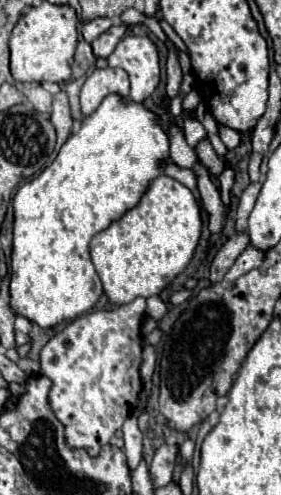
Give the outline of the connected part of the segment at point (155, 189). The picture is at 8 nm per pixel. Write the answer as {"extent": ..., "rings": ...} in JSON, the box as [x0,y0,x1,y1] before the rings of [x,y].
{"extent":[90,175,202,305],"rings":[[[166,175],[156,177],[134,209],[130,209],[122,219],[114,221],[108,229],[94,235],[90,241],[92,263],[104,285],[104,293],[108,295],[110,301],[118,305],[130,303],[136,297],[148,299],[152,295],[158,295],[166,285],[170,285],[188,267],[198,247],[200,235],[202,235],[202,215],[200,215],[200,207],[192,191],[172,177],[166,177]]]}

